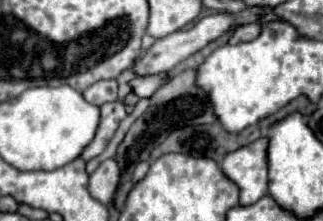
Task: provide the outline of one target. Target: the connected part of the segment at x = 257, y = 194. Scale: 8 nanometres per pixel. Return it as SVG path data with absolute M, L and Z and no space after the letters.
M267 136L235 150L225 156L221 170L227 178L237 182L241 194L239 204L255 204L261 196L267 194Z

